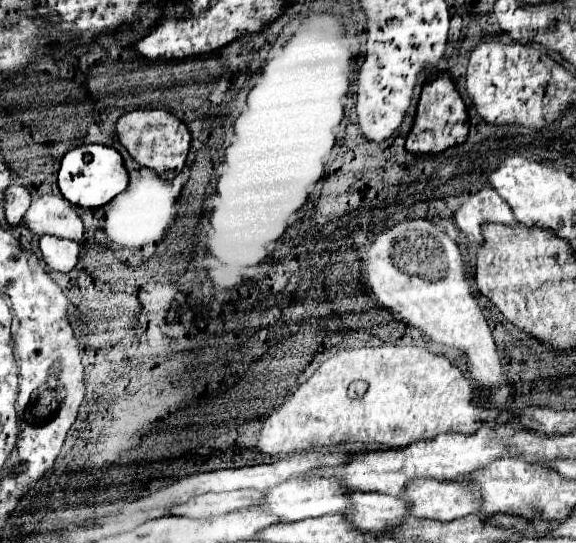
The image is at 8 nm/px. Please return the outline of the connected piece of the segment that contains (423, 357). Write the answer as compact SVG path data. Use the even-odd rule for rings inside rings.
M378 346L378 348L358 348L358 350L344 350L344 352L338 352L336 356L332 356L330 360L326 360L314 374L308 382L304 382L296 394L292 394L274 414L270 414L268 418L262 420L262 432L260 432L260 440L258 440L258 450L264 452L264 454L292 454L292 452L302 452L302 450L310 450L310 448L320 448L320 446L334 446L334 444L342 444L342 442L376 442L376 444L386 444L390 448L406 448L410 446L412 442L418 442L422 438L434 438L442 432L460 432L464 434L471 434L479 428L482 422L488 422L488 414L486 414L486 408L478 406L474 402L474 388L472 384L462 376L462 372L452 366L444 356L438 356L438 354L430 354L426 348L420 348L420 346ZM354 382L366 382L368 388L362 396L350 396L350 388ZM471 412L478 412L480 414L480 421L472 420L471 424Z

